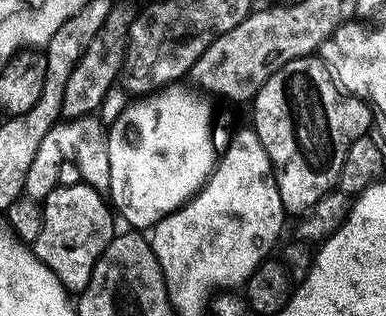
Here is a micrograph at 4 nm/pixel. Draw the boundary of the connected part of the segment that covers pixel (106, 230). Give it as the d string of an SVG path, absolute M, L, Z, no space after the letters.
M82 183L74 184L60 184L45 196L45 216L31 245L35 253L45 259L45 263L57 267L57 271L65 275L72 287L78 287L89 279L93 259L97 259L101 247L113 232L113 217L107 212L105 203L101 203L97 191Z

